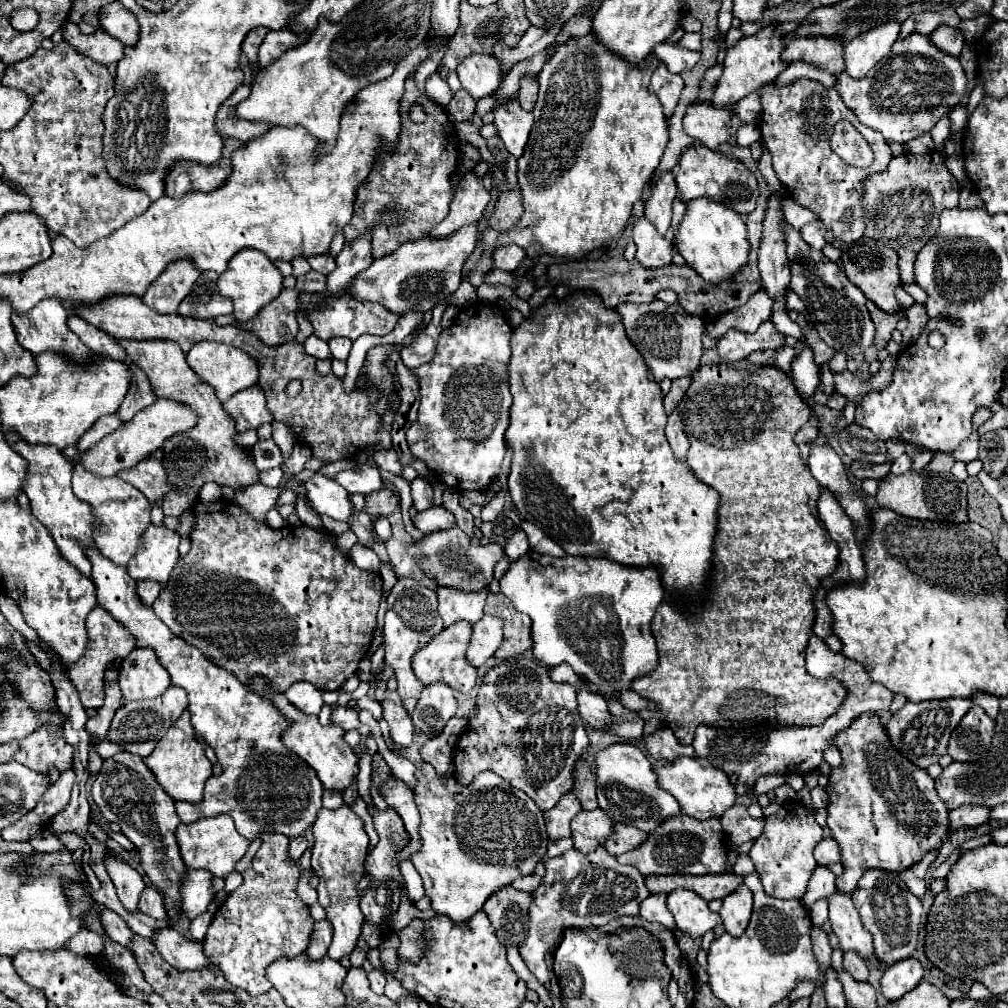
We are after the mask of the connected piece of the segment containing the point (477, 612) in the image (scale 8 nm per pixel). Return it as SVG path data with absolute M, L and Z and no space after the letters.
M437 587L439 597L439 615L445 623L445 627L453 625L459 619L465 621L479 621L483 617L485 599L489 595L489 589L479 591L463 591L455 587Z

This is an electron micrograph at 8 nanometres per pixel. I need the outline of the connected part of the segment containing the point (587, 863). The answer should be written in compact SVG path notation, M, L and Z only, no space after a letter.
M605 847L587 855L573 849L563 857L549 859L545 869L547 873L541 885L533 891L535 901L529 909L529 935L519 947L519 953L531 973L543 985L549 985L545 953L549 947L561 941L561 935L567 927L601 927L617 917L637 915L641 901L649 897L651 891L647 889L645 877L639 873L639 869L631 865L619 865L615 855L611 855Z

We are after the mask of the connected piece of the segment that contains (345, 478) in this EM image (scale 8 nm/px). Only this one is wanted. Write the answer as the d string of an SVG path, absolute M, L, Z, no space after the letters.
M361 465L351 471L341 471L335 475L335 481L339 481L339 485L343 485L349 493L363 493L363 495L369 495L383 487L379 469L369 465Z

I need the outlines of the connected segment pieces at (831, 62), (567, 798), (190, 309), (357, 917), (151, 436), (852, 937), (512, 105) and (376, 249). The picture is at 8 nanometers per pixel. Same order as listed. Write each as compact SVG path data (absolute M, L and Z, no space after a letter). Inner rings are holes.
M815 37L815 41L791 41L785 47L781 59L785 63L805 61L817 69L839 75L843 71L843 45L839 41L823 41L823 37Z
M571 791L565 793L553 809L545 811L543 817L545 817L545 827L547 827L547 833L549 833L549 839L557 841L557 839L563 839L563 837L571 837L569 823L579 811L581 811L581 803Z
M199 279L191 293L181 301L179 315L183 317L199 317L199 319L213 319L217 315L231 315L233 303L229 297L223 297L217 289L217 283L209 279Z
M343 805L335 811L321 809L317 821L313 823L313 835L315 835L315 845L313 845L311 867L319 875L319 887L317 887L319 903L325 907L327 919L333 925L333 943L327 955L337 961L355 949L355 941L361 935L363 913L359 909L357 883L365 875L363 865L369 851L369 837L361 817L355 815L349 805Z
M157 399L153 405L139 411L131 421L127 421L117 431L113 431L109 437L103 437L91 449L83 451L81 453L83 457L77 461L77 465L81 465L89 473L95 473L97 477L117 475L119 471L131 469L141 459L145 459L155 449L159 449L167 437L171 437L179 431L191 429L195 425L195 421L197 421L195 413L191 409L187 409L185 405L181 405L177 401L171 401L171 399Z
M835 893L829 897L829 921L833 927L833 933L841 941L843 951L855 951L863 961L875 963L879 971L883 973L887 965L883 965L873 951L873 937L863 927L861 917L851 901L851 897L843 893Z
M509 99L507 103L497 105L493 115L493 125L497 127L497 135L503 139L507 151L515 157L521 157L533 125L533 113L523 111L517 99Z
M413 75L405 81L405 93L401 97L399 111L399 143L393 147L393 153L379 153L369 177L357 189L359 193L355 195L353 217L343 229L347 241L355 241L371 229L373 259L395 253L407 241L423 239L435 225L439 225L447 217L449 203L453 199L451 175L459 169L459 139L455 123L445 107L439 107L433 99L419 91ZM415 101L421 103L427 113L425 123L413 123L407 117L407 109Z

